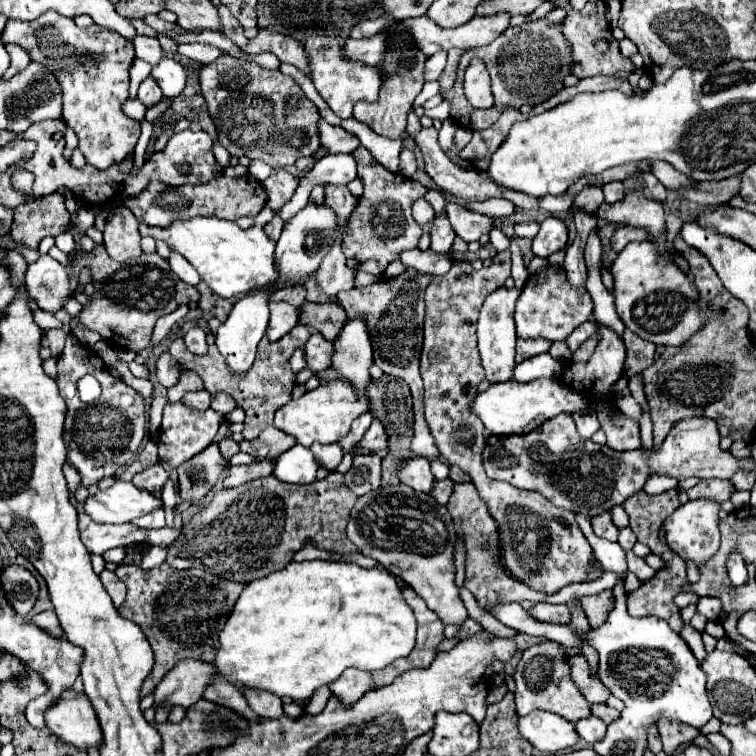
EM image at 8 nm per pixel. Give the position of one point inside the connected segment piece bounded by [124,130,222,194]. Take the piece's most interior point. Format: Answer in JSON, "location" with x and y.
{"location":[188,158]}

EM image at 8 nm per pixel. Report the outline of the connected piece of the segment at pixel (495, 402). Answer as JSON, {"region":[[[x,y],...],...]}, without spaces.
{"region":[[[538,378],[536,382],[526,382],[526,384],[516,380],[490,384],[490,388],[478,394],[472,402],[472,410],[478,414],[484,426],[494,434],[528,434],[556,414],[578,412],[586,408],[588,402],[582,394],[566,386],[562,380],[548,380],[548,378]]]}

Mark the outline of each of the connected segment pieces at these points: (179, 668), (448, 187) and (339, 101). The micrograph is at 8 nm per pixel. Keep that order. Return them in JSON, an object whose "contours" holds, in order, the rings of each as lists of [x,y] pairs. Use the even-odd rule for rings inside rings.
{"contours":[[[[184,660],[176,664],[168,676],[162,678],[162,682],[154,690],[154,702],[170,702],[172,706],[184,706],[190,708],[194,702],[198,702],[208,688],[208,682],[216,674],[214,664],[210,662],[196,662],[196,660]]],[[[422,128],[416,136],[412,136],[412,140],[418,144],[422,156],[424,156],[424,166],[426,166],[426,174],[442,188],[446,190],[448,194],[452,196],[458,196],[458,198],[466,198],[466,200],[472,200],[472,202],[482,202],[482,200],[488,200],[488,198],[506,198],[506,200],[512,200],[516,204],[516,208],[522,208],[522,210],[534,210],[538,208],[538,200],[534,196],[528,196],[528,194],[522,194],[522,192],[516,192],[516,190],[504,190],[502,186],[496,186],[486,172],[478,172],[478,170],[460,170],[456,168],[450,158],[440,150],[438,146],[438,132],[436,128]]],[[[310,30],[306,34],[306,42],[302,44],[308,60],[310,60],[310,70],[312,70],[312,82],[318,90],[318,94],[328,102],[332,112],[340,118],[350,118],[352,108],[358,100],[368,100],[376,102],[378,90],[382,86],[380,78],[380,68],[374,66],[364,66],[360,62],[348,62],[340,56],[342,52],[342,40],[338,36],[318,36],[318,30]]]]}

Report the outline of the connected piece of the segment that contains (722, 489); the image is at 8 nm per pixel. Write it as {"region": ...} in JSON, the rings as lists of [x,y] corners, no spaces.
{"region":[[[700,480],[694,488],[688,490],[688,496],[690,500],[708,498],[714,502],[724,502],[724,500],[730,500],[734,490],[736,488],[732,486],[730,480]]]}

